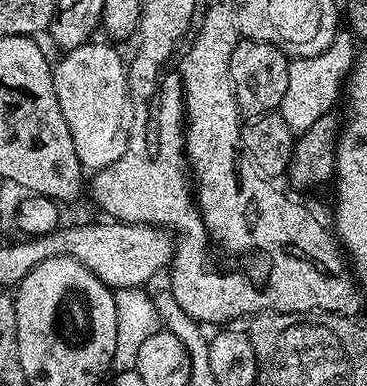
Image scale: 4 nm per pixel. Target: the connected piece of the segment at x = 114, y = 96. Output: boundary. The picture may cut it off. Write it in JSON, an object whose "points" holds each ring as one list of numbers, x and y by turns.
{"points":[[86,44,62,53,61,63,53,66,53,87,63,112,63,120,67,120,67,128,73,137,81,165,89,172,107,168,123,156,129,106,126,59,117,55,116,45,93,45]]}

